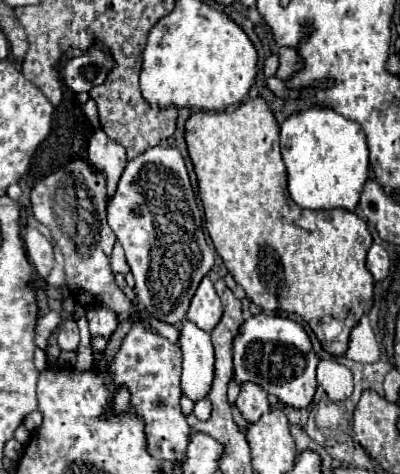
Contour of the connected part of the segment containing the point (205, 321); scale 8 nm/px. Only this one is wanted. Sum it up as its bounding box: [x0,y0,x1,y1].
[186,278,222,332]

